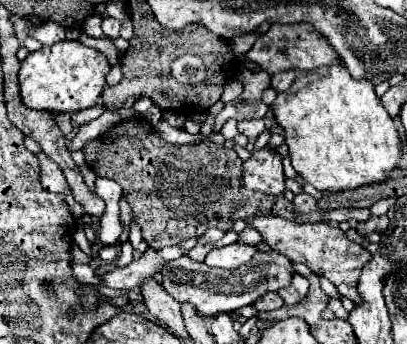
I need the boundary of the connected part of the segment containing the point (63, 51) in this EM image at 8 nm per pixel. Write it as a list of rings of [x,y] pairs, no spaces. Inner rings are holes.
[[[60,41],[52,47],[42,47],[30,53],[22,61],[18,71],[20,99],[24,107],[36,111],[78,113],[98,103],[100,93],[106,87],[108,71],[110,71],[110,63],[100,51],[90,49],[80,41]]]

